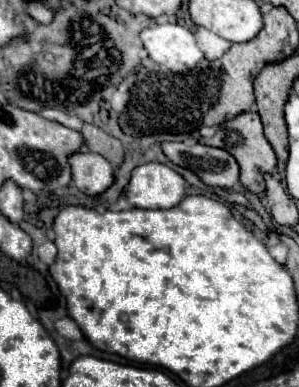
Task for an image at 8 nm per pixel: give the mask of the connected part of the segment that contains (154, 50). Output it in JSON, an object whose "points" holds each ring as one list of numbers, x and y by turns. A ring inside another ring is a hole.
{"points":[[155,24,141,32,141,42,149,52,149,58,167,66,173,72,185,72,195,68,203,60,203,52,191,30,181,24]]}

